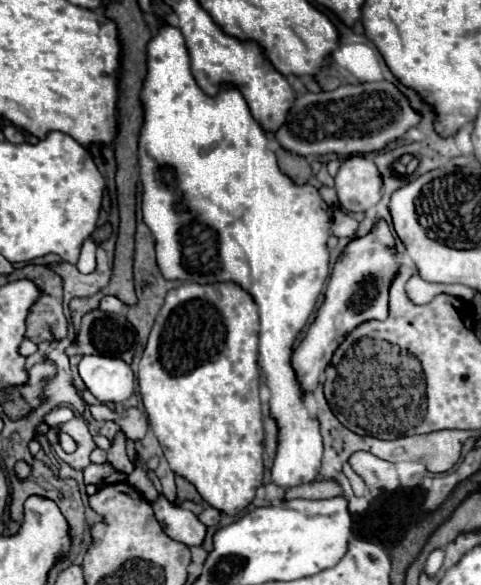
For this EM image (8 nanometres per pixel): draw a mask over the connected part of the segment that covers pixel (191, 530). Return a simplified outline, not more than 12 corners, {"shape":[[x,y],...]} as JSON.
{"shape":[[163,494],[151,502],[155,516],[177,542],[199,546],[205,524]]}

